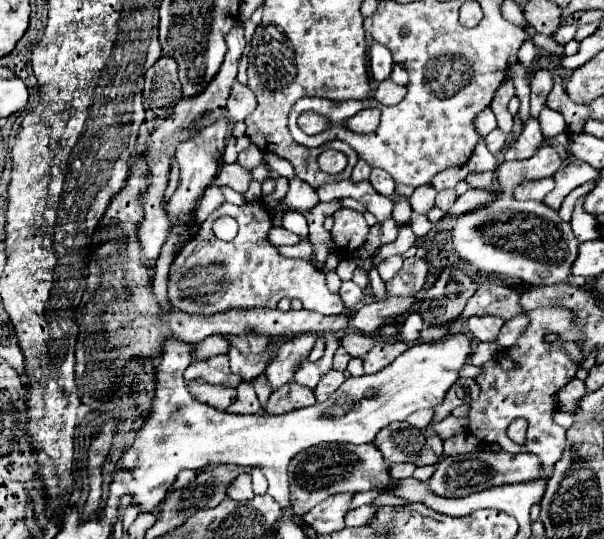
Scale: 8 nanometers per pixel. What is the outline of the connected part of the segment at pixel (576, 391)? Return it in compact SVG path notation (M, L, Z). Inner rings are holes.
M573 378L573 382L565 384L565 388L561 388L561 390L557 392L559 410L563 410L563 412L571 412L571 410L577 406L577 402L579 402L579 398L581 398L583 394L587 394L587 386L585 386L585 382L579 380L579 378Z

